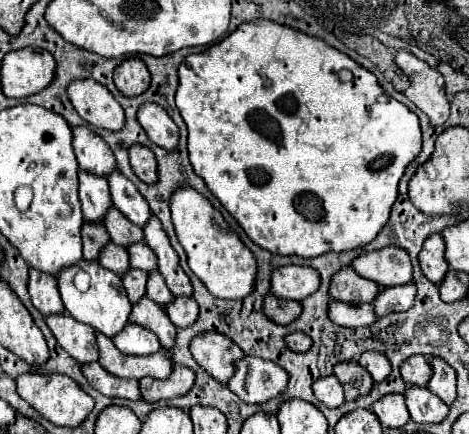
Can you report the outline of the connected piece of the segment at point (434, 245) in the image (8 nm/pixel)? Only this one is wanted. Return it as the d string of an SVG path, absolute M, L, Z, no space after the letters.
M439 233L431 235L425 239L423 243L423 249L419 253L419 265L421 265L421 271L423 275L433 281L435 285L439 285L439 281L443 279L443 273L447 271L447 261L443 257L443 237Z

